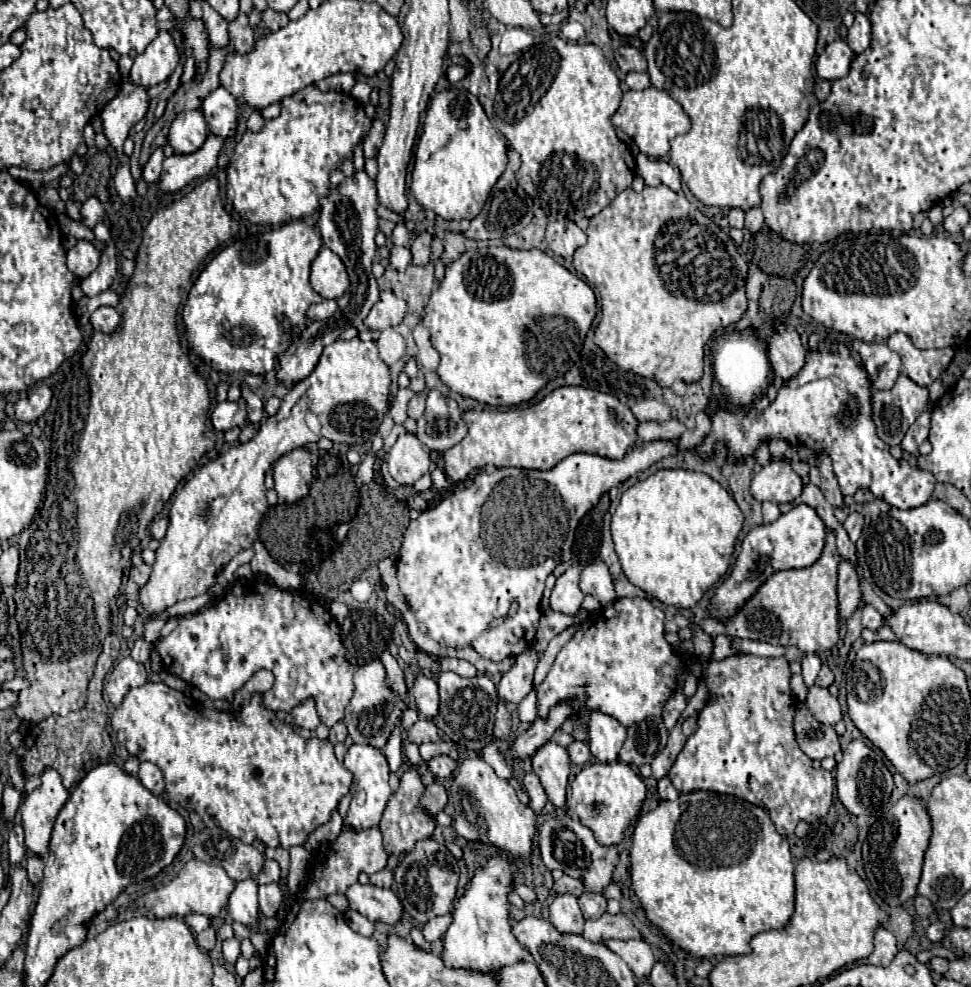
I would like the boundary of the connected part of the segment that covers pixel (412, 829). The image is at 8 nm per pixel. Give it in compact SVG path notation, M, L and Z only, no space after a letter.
M411 766L403 776L401 776L401 784L397 788L397 792L393 794L393 798L389 800L385 812L383 812L383 818L381 818L381 824L379 824L379 830L383 834L383 846L387 852L393 852L393 854L407 854L415 848L415 844L419 840L425 840L429 838L433 832L435 832L435 818L431 818L421 806L419 806L419 800L425 792L425 786L421 782L421 776L417 774L417 768Z

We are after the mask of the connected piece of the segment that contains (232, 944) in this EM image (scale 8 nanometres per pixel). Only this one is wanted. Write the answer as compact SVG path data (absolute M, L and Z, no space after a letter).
M229 938L229 940L225 940L223 942L223 958L227 960L227 964L231 964L231 966L235 966L235 962L237 962L237 958L241 956L241 948L239 948L239 940L237 938Z

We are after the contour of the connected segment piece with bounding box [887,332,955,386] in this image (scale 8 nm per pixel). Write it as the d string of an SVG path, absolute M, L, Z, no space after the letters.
M895 332L887 344L901 356L903 374L907 374L919 386L929 386L935 378L939 378L955 354L953 348L919 350L903 332Z

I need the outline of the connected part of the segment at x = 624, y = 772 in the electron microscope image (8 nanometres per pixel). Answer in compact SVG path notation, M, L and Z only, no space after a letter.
M621 762L587 764L571 782L571 790L575 800L577 794L581 794L575 806L581 824L591 828L591 832L597 836L597 842L605 846L619 844L623 840L623 834L631 818L641 810L641 802L647 796L645 782L641 780L641 776L629 764L621 764Z

